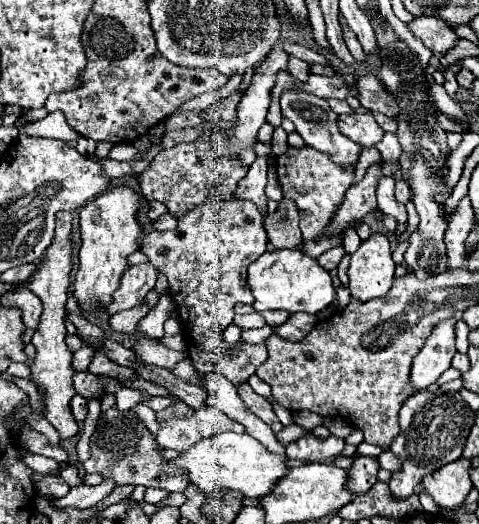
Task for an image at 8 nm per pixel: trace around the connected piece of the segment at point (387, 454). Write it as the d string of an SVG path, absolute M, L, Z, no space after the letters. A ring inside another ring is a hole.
M384 451L380 457L378 457L378 461L380 461L380 467L382 469L388 469L388 471L402 471L402 465L398 463L398 459L396 459L396 455L392 453L392 451Z

